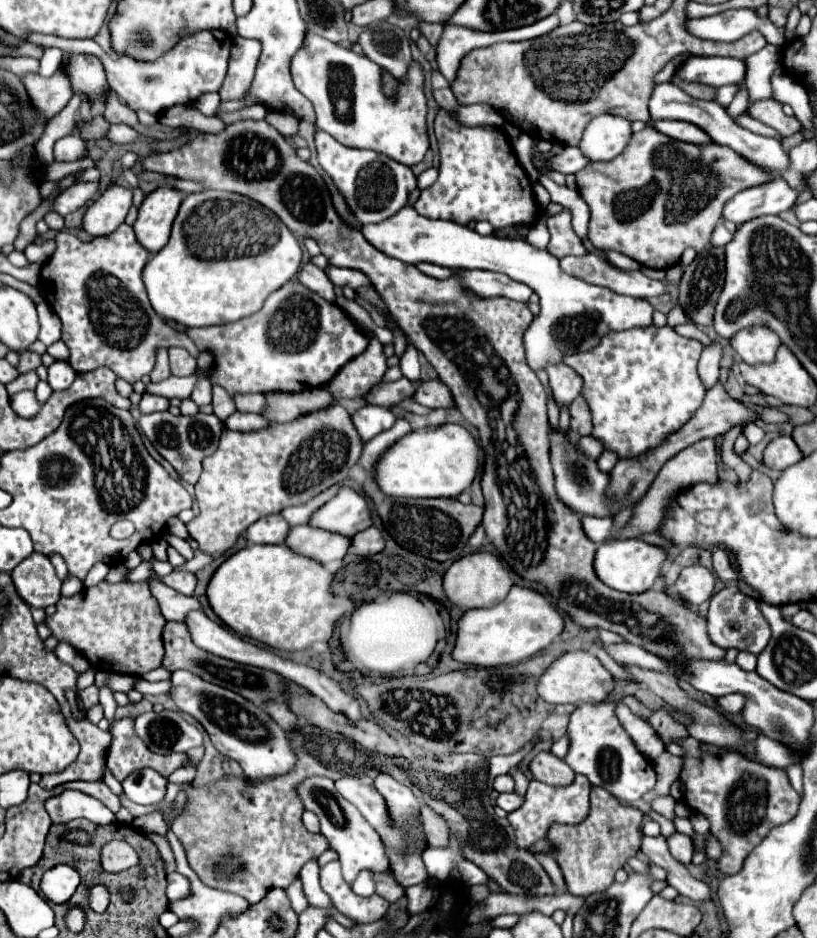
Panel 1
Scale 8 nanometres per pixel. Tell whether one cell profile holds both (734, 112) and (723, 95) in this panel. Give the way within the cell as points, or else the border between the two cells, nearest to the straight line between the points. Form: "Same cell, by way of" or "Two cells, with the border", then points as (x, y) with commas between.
Two cells, with the border (726, 108), (728, 107), (728, 105), (730, 105), (730, 103), (732, 103), (734, 97), (738, 94), (738, 85)

